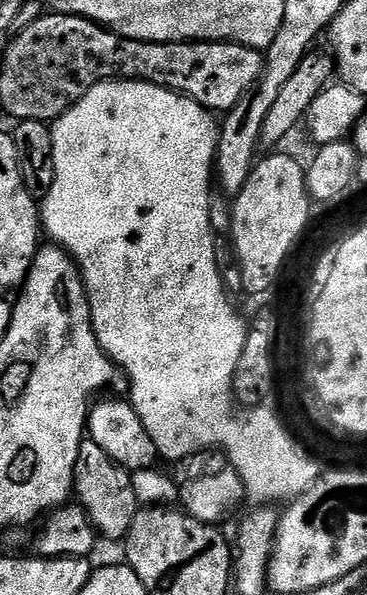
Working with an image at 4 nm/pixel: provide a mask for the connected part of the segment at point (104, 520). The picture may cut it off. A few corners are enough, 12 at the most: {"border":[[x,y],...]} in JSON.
{"border":[[90,437],[73,495],[102,538],[126,540],[141,507],[132,472]]}

